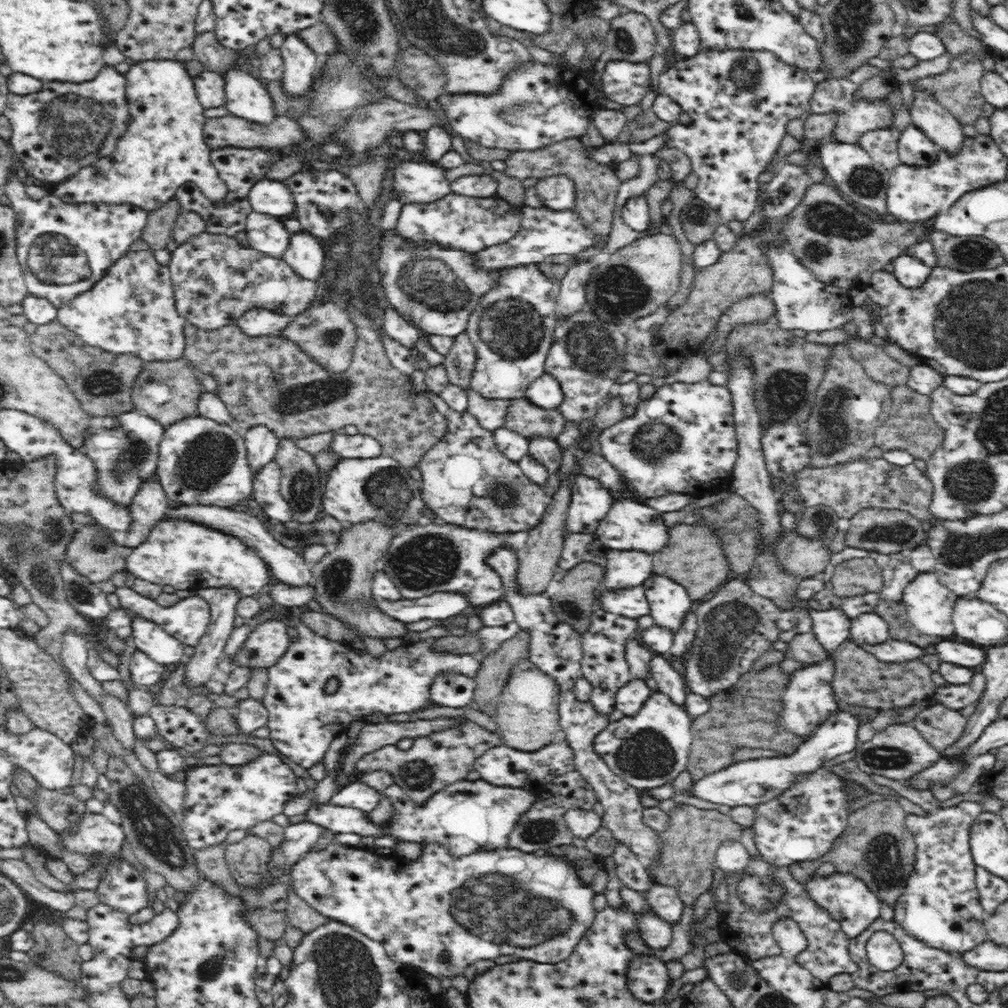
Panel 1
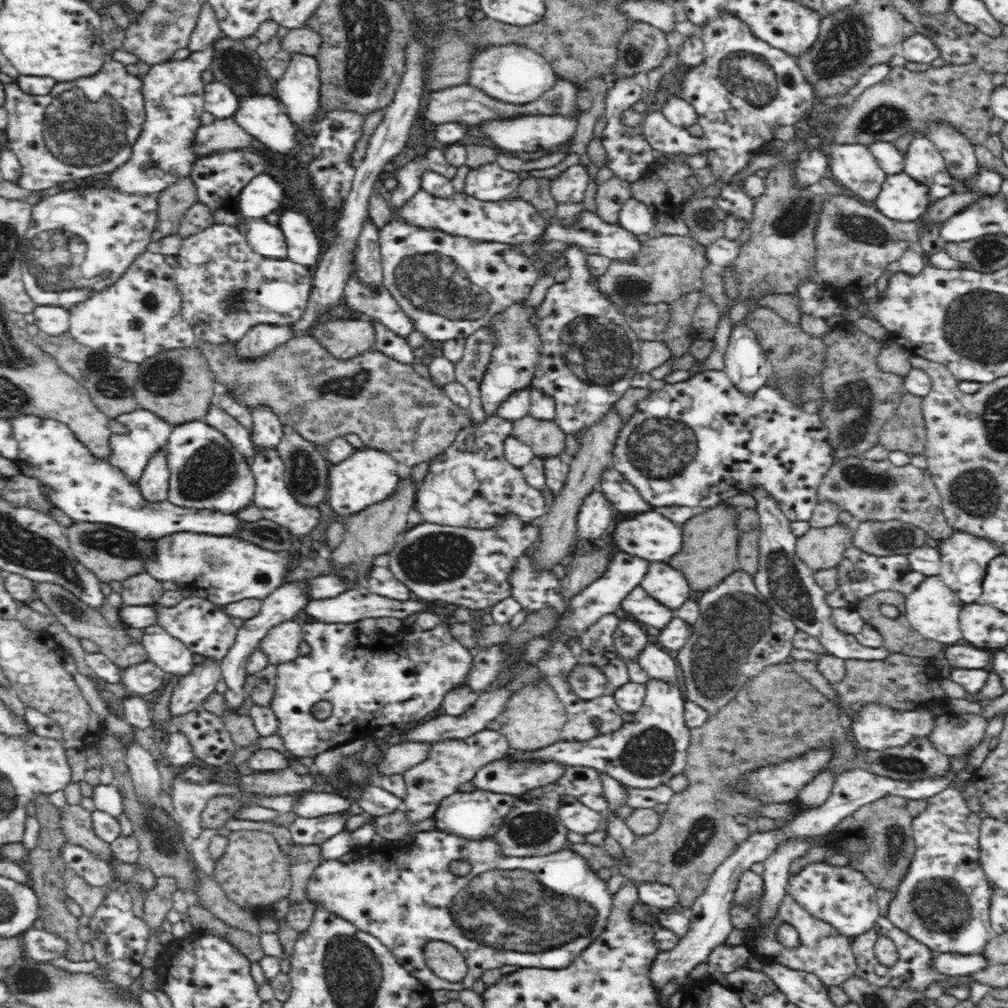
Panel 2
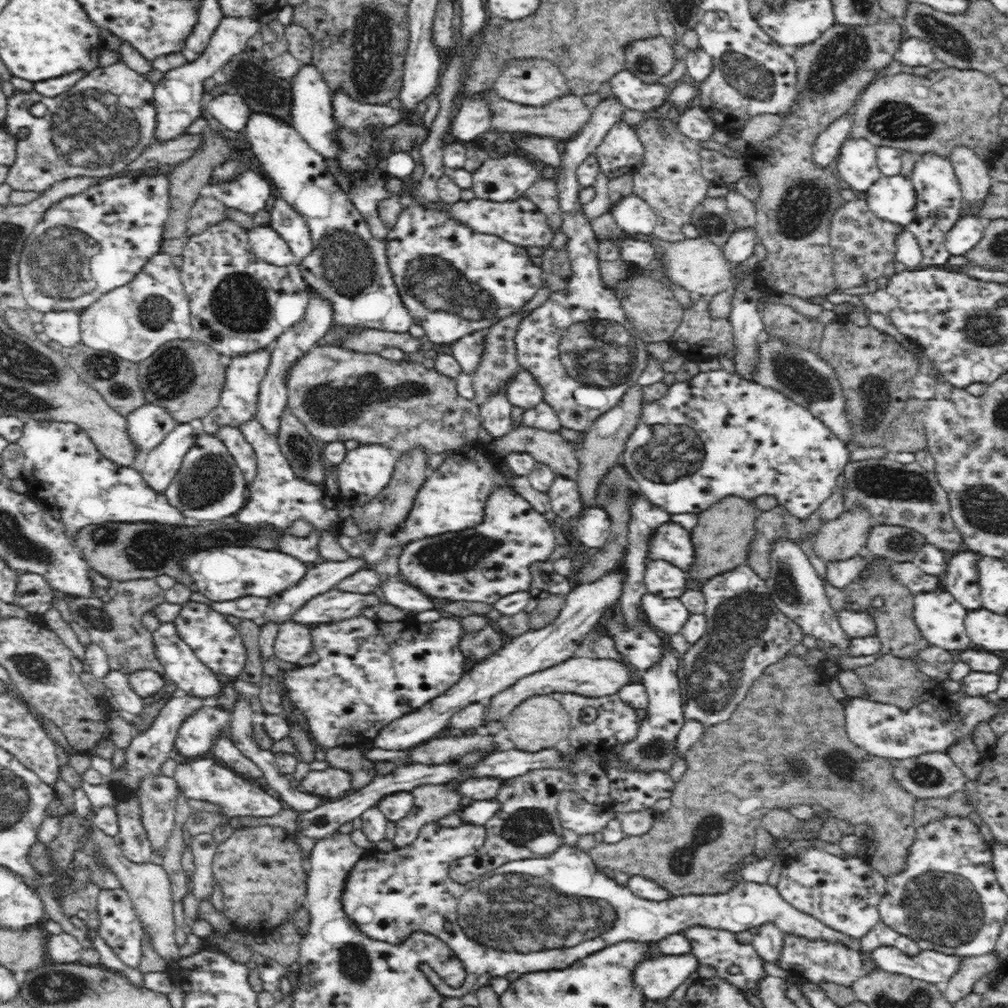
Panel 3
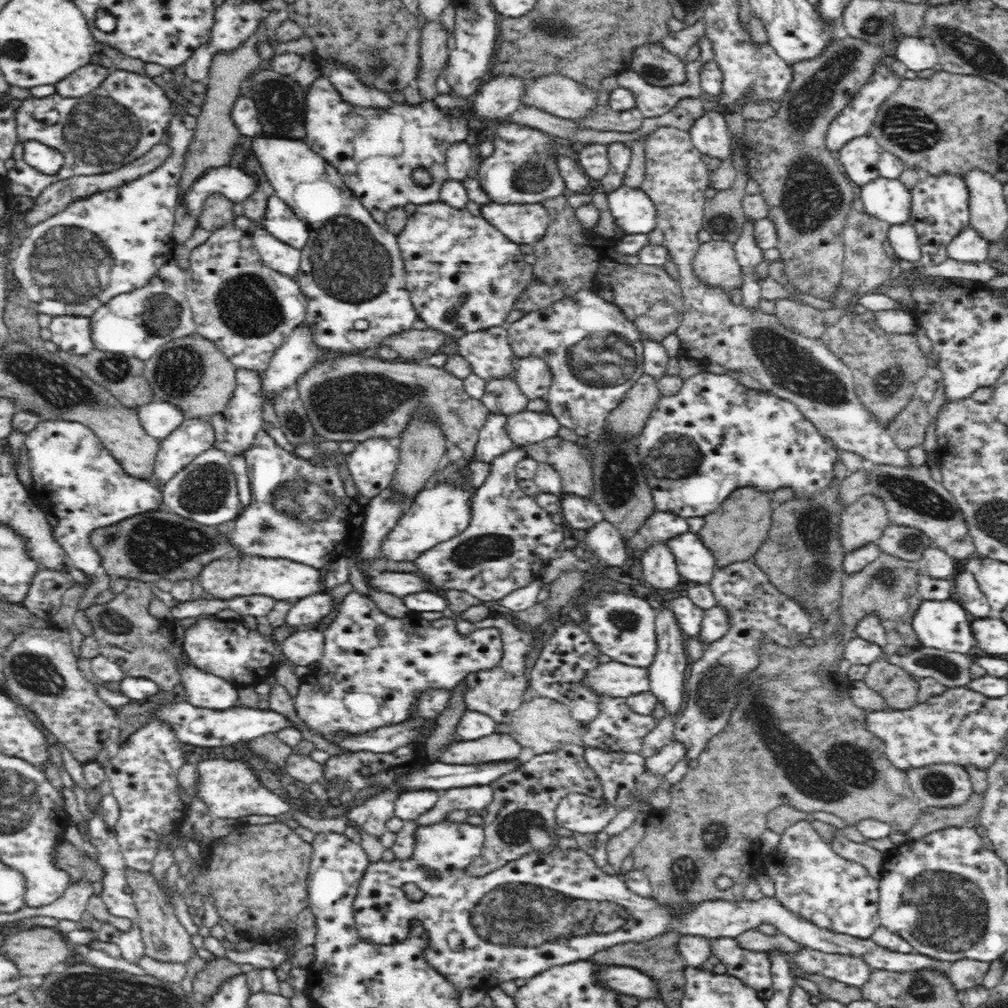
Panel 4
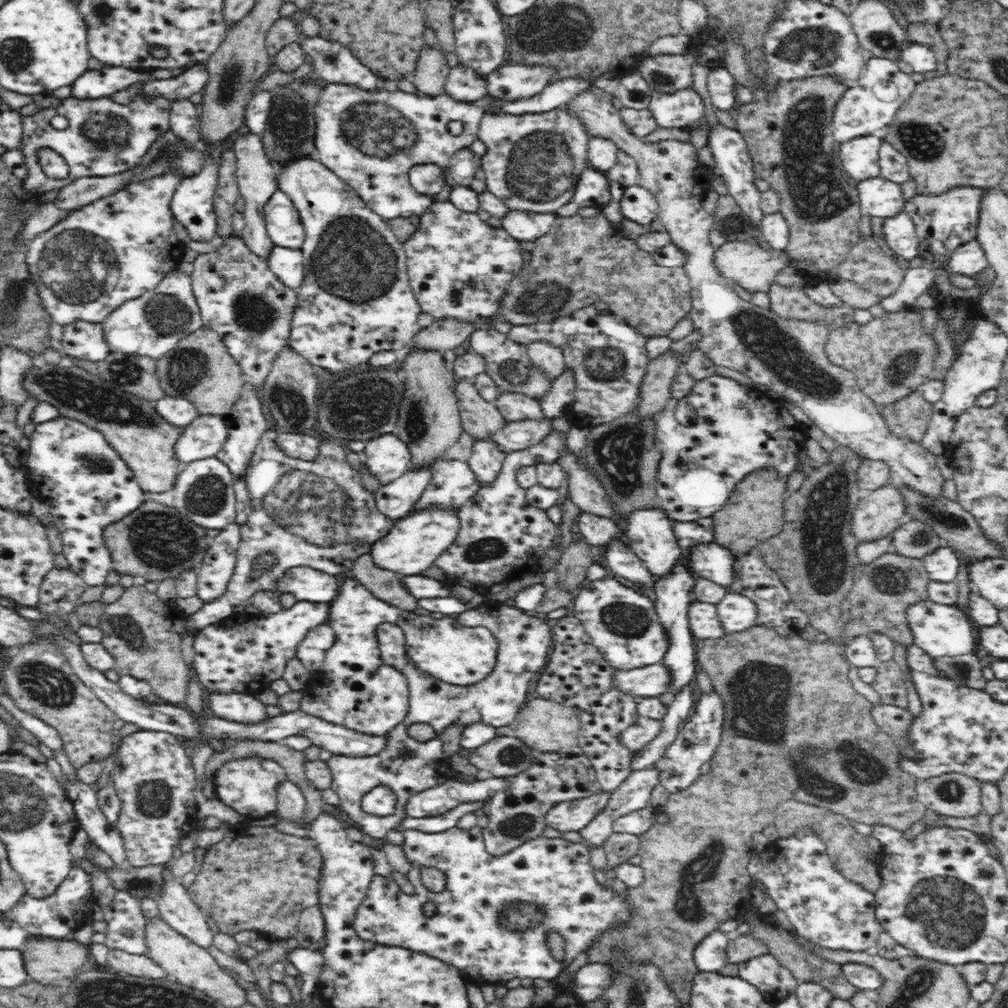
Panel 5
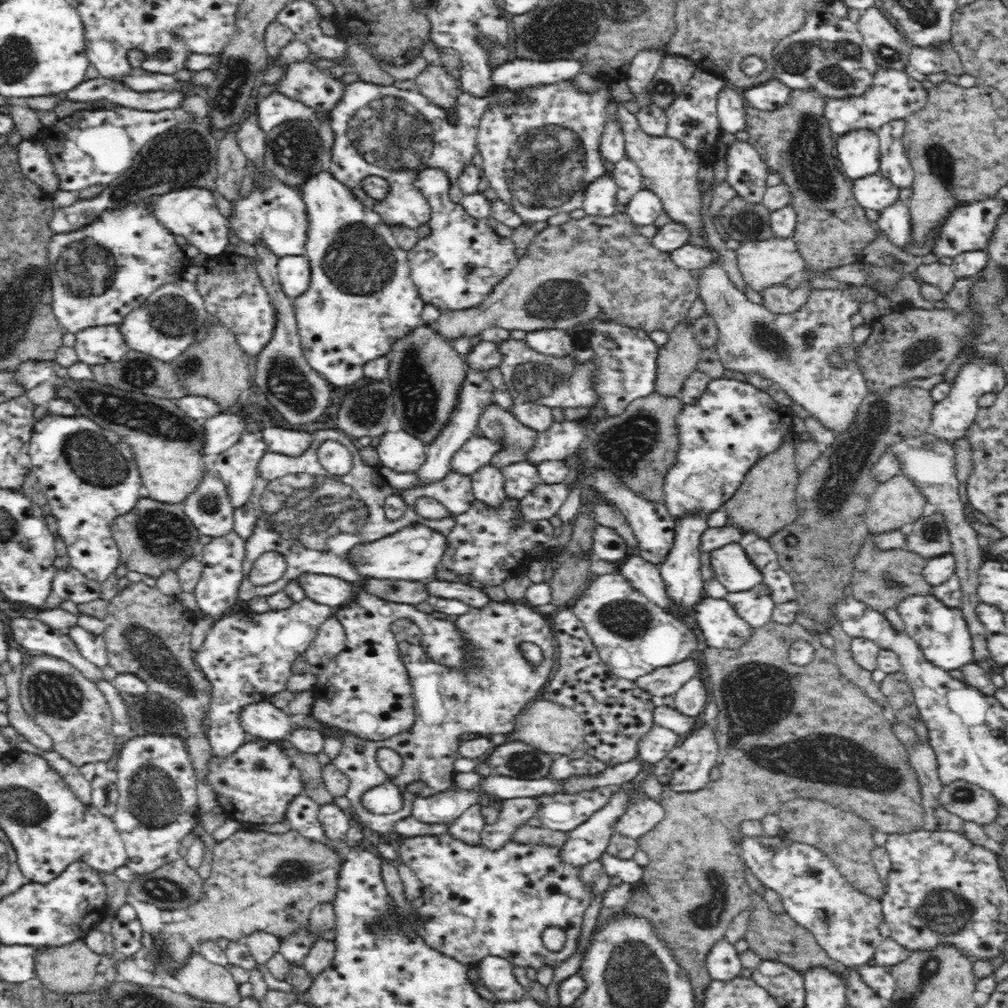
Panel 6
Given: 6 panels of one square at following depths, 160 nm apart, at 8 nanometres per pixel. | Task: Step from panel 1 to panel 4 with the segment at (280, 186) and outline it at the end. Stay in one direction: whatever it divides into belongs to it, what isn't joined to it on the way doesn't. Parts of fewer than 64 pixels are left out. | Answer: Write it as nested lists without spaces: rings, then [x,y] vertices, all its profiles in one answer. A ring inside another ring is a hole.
[[[235,162],[220,168],[208,169],[189,189],[188,210],[198,216],[208,196],[218,193],[233,203],[244,202],[256,192],[257,181]]]

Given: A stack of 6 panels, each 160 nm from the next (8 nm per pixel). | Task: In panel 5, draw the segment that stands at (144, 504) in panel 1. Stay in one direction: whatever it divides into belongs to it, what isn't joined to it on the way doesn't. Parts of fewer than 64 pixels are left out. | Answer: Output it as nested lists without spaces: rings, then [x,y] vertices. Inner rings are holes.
[[[200,415],[184,427],[184,434],[176,444],[176,455],[184,464],[216,457],[228,436],[230,433],[223,415]]]

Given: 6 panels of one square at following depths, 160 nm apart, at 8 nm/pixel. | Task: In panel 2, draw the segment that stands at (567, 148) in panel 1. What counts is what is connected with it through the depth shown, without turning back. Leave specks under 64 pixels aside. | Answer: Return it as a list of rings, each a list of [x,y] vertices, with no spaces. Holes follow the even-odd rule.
[[[612,177],[597,186],[594,197],[594,213],[604,222],[616,225],[623,203],[630,197],[631,183],[618,177]]]

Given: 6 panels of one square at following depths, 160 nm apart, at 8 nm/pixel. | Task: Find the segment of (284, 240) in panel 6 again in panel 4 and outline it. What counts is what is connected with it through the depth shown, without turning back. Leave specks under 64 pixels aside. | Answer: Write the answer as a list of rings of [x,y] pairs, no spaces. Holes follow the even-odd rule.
[[[275,194],[267,200],[260,226],[278,240],[302,250],[309,239],[308,225],[300,220],[295,212]]]

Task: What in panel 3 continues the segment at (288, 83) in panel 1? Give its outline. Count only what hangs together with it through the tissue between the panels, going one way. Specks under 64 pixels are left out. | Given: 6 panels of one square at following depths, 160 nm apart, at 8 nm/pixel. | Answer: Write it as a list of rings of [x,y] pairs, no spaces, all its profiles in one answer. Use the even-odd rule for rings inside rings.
[[[310,63],[302,64],[299,72],[296,72],[290,82],[292,108],[290,108],[289,123],[312,150],[322,154],[325,159],[336,158],[336,154],[340,153],[340,148],[337,144],[336,123],[332,121],[331,87],[323,80],[323,75],[318,68]]]

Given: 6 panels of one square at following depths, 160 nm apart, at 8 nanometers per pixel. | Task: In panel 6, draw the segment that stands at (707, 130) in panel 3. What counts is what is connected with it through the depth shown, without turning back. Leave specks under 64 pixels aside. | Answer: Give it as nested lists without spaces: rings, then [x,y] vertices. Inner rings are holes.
[[[736,141],[728,147],[726,168],[726,180],[736,189],[738,196],[750,204],[763,202],[769,187],[766,178],[772,170],[760,153],[749,143]]]

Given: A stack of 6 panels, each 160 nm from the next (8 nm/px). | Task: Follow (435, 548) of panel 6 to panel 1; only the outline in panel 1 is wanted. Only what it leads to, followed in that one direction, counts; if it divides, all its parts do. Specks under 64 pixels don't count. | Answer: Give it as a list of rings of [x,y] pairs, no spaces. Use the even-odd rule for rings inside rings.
[[[416,369],[410,376],[412,388],[416,392],[427,393],[434,401],[440,414],[447,417],[446,434],[434,447],[420,459],[419,470],[422,474],[421,498],[436,517],[447,523],[468,529],[486,532],[528,532],[532,531],[544,517],[548,508],[548,497],[544,488],[528,479],[519,463],[510,460],[496,446],[492,431],[480,427],[480,423],[468,412],[458,412],[449,407],[436,393],[430,392],[424,380],[424,371]]]

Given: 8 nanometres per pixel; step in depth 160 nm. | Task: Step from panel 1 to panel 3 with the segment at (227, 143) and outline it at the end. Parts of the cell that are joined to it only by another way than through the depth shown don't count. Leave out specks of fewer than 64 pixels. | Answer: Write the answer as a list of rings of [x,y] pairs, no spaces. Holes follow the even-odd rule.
[[[186,133],[176,140],[164,142],[164,144],[153,144],[142,151],[135,161],[132,161],[122,174],[145,171],[150,173],[159,167],[169,169],[176,163],[188,159],[201,149],[200,134]]]

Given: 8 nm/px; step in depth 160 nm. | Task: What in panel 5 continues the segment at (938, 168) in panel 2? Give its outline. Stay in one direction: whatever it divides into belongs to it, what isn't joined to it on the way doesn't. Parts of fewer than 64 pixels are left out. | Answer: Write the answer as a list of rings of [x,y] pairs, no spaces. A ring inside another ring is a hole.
[[[952,188],[942,196],[914,196],[905,202],[904,210],[915,221],[919,236],[919,256],[935,269],[948,269],[952,254],[960,248],[977,240],[980,212],[986,196],[985,188]]]

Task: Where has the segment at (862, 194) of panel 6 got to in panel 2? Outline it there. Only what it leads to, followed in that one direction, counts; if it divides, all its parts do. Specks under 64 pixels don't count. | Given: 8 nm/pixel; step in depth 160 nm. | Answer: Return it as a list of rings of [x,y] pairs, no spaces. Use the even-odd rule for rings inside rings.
[[[904,171],[887,175],[874,204],[889,219],[912,222],[928,210],[929,188]]]

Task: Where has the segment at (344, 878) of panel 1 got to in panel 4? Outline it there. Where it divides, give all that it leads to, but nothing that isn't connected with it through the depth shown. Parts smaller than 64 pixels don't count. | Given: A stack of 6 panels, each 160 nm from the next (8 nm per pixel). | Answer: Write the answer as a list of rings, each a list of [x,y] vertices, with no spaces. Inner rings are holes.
[[[448,818],[446,820],[440,820],[436,824],[430,824],[430,826],[419,826],[415,830],[415,844],[413,845],[412,857],[410,859],[402,860],[394,858],[391,861],[383,861],[382,859],[370,862],[367,866],[367,870],[364,871],[364,876],[360,880],[359,891],[356,892],[354,902],[354,920],[356,928],[358,929],[359,935],[364,941],[374,944],[396,944],[402,942],[413,930],[413,925],[421,924],[427,932],[426,938],[429,939],[429,944],[425,950],[425,958],[428,964],[434,968],[438,974],[444,976],[453,985],[455,990],[459,990],[459,993],[464,992],[466,988],[473,987],[474,989],[489,990],[493,987],[499,987],[501,983],[508,982],[517,978],[521,979],[532,979],[534,976],[540,975],[542,972],[549,970],[550,968],[561,966],[564,964],[571,964],[580,960],[591,959],[596,954],[605,954],[608,950],[614,946],[627,944],[627,943],[639,943],[643,940],[655,939],[656,936],[660,936],[663,932],[679,932],[685,935],[692,936],[703,936],[706,938],[736,938],[743,932],[750,929],[757,929],[762,924],[771,924],[775,927],[776,932],[782,933],[788,938],[798,942],[804,947],[808,947],[820,952],[834,953],[840,955],[854,956],[860,958],[865,964],[868,964],[872,970],[886,970],[888,972],[913,972],[914,970],[920,969],[932,969],[935,973],[944,974],[945,968],[943,964],[939,964],[935,959],[929,959],[928,956],[920,955],[918,952],[912,953],[900,953],[889,951],[887,948],[881,947],[876,944],[872,939],[856,939],[850,935],[837,934],[837,932],[825,930],[824,927],[817,927],[813,922],[809,922],[809,919],[801,918],[800,915],[793,914],[788,908],[786,908],[778,899],[774,896],[763,895],[762,898],[751,898],[742,897],[740,900],[704,900],[703,903],[688,903],[687,906],[680,906],[678,910],[673,910],[672,906],[661,906],[651,897],[643,897],[635,892],[632,892],[623,881],[622,877],[618,874],[608,875],[604,873],[600,867],[596,866],[593,856],[588,855],[585,851],[582,851],[576,843],[576,839],[573,837],[560,837],[553,848],[548,853],[539,853],[529,849],[525,851],[525,855],[517,857],[508,861],[504,866],[497,868],[494,872],[489,872],[487,875],[472,876],[466,871],[466,867],[470,866],[472,860],[475,860],[480,856],[481,848],[484,848],[485,841],[485,830],[481,825],[472,825],[466,822],[452,822]],[[414,882],[420,890],[424,891],[424,896],[420,901],[412,901],[408,899],[406,893],[402,889],[402,886],[407,883]],[[448,934],[458,934],[460,936],[460,942],[462,942],[462,948],[460,950],[454,950],[450,948],[448,944]]]

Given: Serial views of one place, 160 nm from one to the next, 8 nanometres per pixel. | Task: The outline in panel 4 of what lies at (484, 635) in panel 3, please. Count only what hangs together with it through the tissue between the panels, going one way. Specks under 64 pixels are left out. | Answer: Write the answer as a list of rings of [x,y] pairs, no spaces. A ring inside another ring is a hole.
[[[491,615],[482,622],[466,622],[466,620],[457,619],[457,629],[460,634],[468,634],[482,628],[496,628],[502,639],[503,654],[496,667],[479,671],[478,674],[471,674],[468,679],[467,692],[465,693],[465,704],[468,710],[482,712],[491,716],[495,722],[509,724],[514,712],[524,700],[524,688],[529,684],[528,668],[526,667],[526,656],[530,650],[534,650],[534,633],[531,630],[524,629],[510,616]]]

